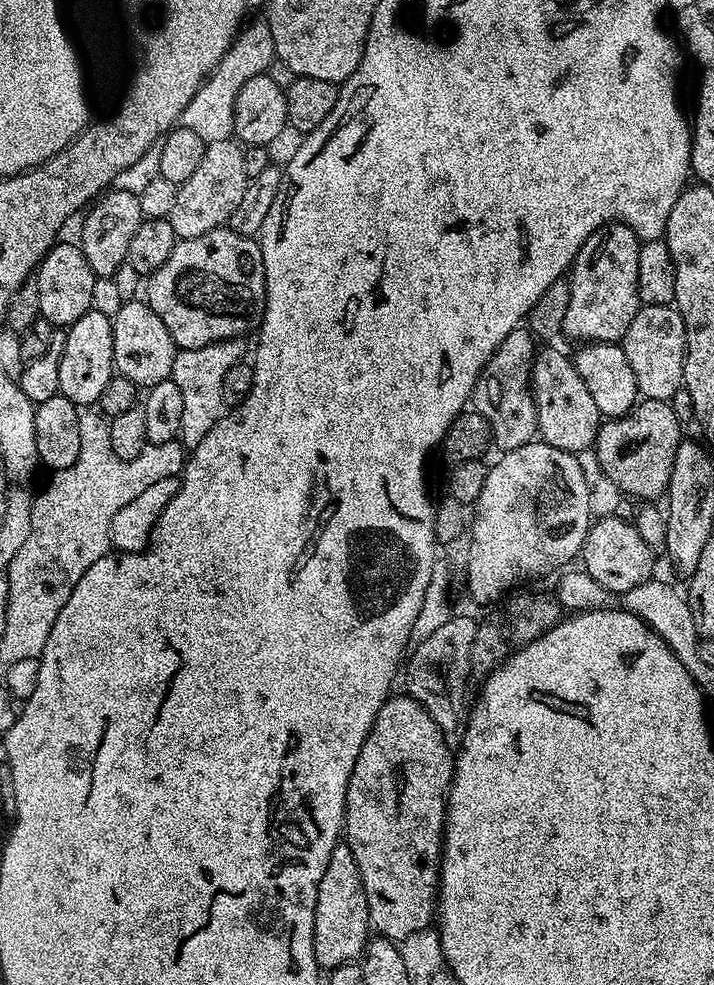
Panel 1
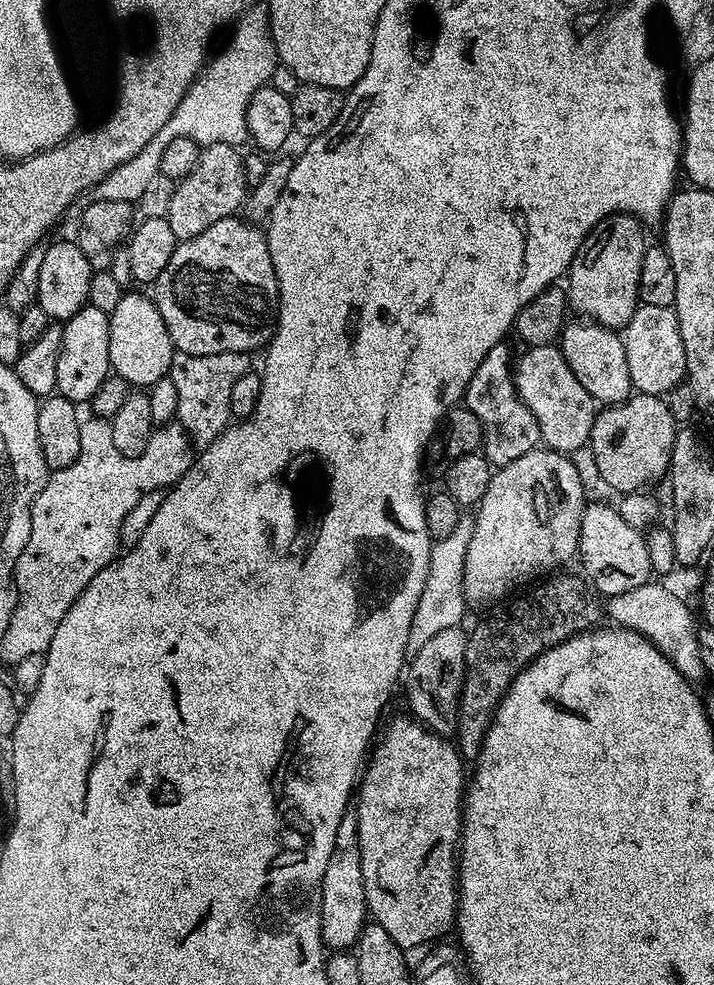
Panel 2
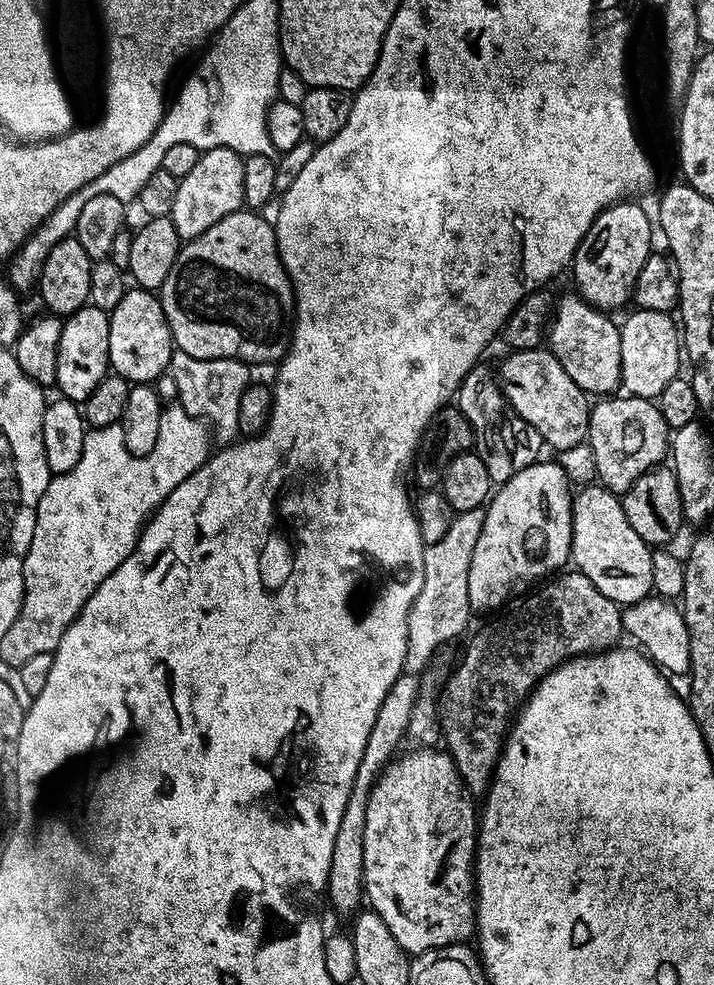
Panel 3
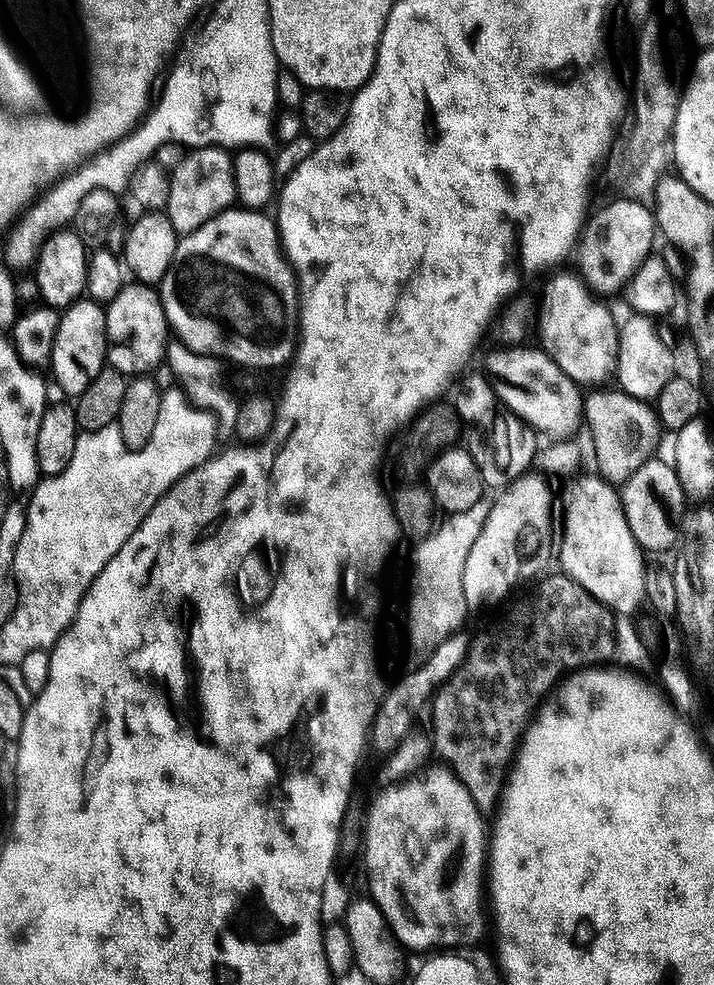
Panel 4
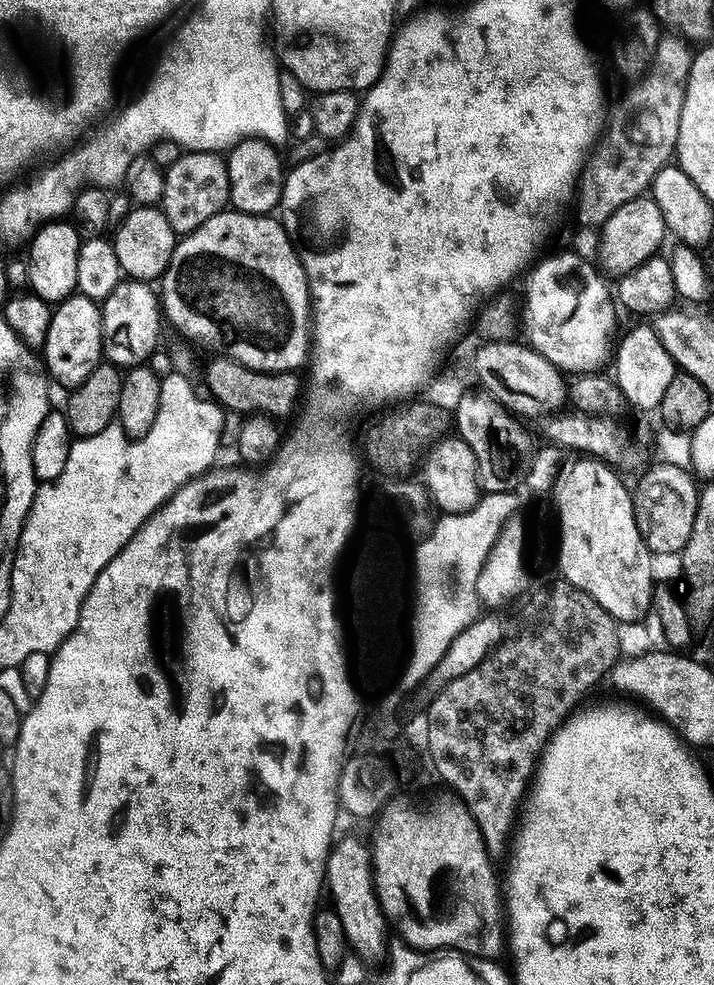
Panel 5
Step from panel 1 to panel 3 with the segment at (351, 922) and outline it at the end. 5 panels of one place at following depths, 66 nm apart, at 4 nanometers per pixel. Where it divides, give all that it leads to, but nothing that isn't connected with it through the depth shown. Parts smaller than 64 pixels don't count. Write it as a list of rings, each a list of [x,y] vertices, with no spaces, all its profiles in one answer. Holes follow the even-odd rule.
[[[402,674],[396,679],[394,686],[390,686],[386,698],[382,698],[382,706],[378,706],[378,718],[374,718],[370,738],[366,738],[366,750],[362,754],[362,762],[358,762],[358,774],[354,774],[350,798],[346,798],[346,810],[342,810],[342,822],[338,822],[338,835],[334,838],[334,854],[330,858],[326,896],[327,899],[332,899],[333,906],[340,912],[352,914],[361,907],[364,886],[362,850],[366,838],[366,806],[372,788],[380,779],[380,774],[389,761],[397,755],[396,747],[403,742],[404,735],[412,724],[412,711],[415,710],[416,699],[420,696],[420,682],[422,682],[420,676],[407,674]]]

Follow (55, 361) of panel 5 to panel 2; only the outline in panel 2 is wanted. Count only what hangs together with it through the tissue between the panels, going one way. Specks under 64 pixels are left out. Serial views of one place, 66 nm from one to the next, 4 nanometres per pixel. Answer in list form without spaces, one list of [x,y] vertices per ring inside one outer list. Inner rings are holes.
[[[91,306],[78,310],[69,320],[63,321],[62,346],[58,354],[58,382],[56,392],[73,402],[91,401],[92,396],[102,386],[110,374],[110,326],[109,313]]]

